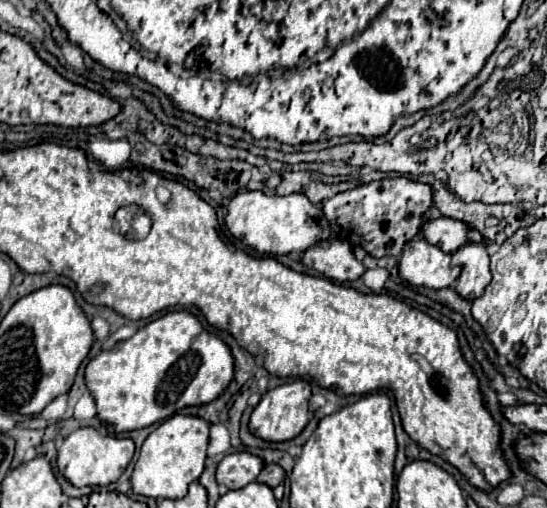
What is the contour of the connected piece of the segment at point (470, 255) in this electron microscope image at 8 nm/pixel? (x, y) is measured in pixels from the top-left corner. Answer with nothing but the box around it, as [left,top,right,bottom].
[451,243,491,299]

